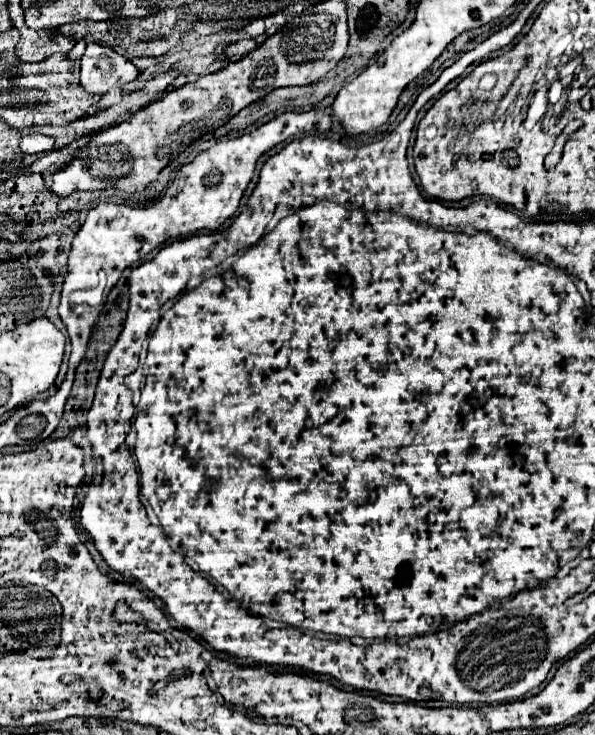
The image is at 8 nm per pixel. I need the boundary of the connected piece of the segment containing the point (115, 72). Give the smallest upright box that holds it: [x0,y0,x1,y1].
[81,43,139,95]

